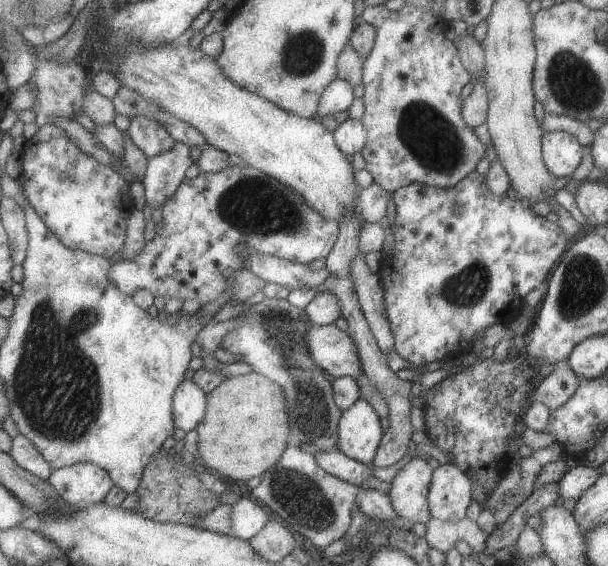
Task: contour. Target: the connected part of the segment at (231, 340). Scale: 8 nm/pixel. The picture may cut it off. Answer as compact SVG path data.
M264 297L259 303L248 307L247 321L245 318L245 322L242 325L226 333L221 339L220 347L240 356L238 361L243 361L250 365L252 372L262 374L284 389L290 433L300 443L310 443L310 445L314 445L320 450L331 452L332 450L338 450L337 423L342 411L335 404L331 379L310 359L307 348L304 346L303 333L311 324L302 308L293 306L286 299L279 300Z

